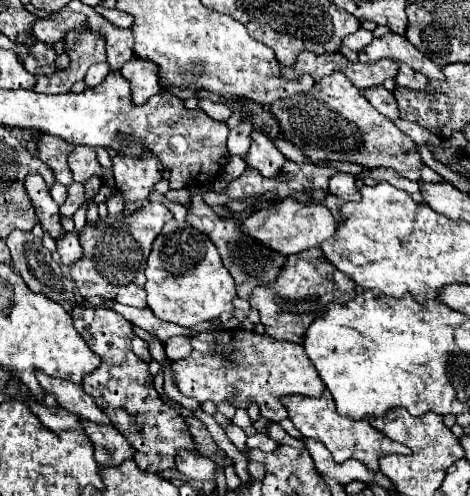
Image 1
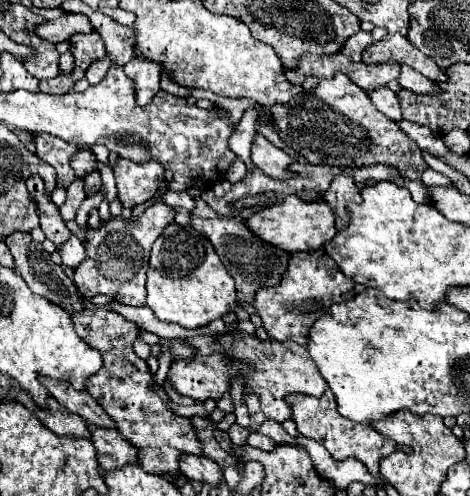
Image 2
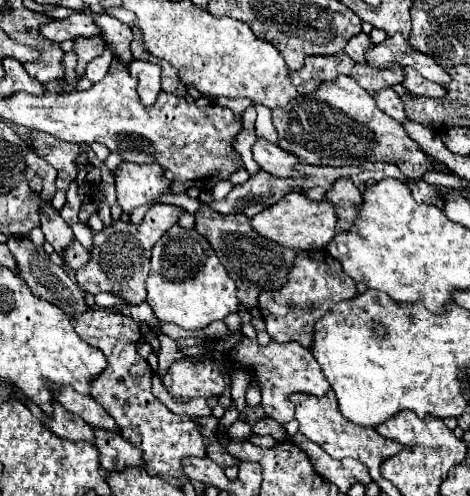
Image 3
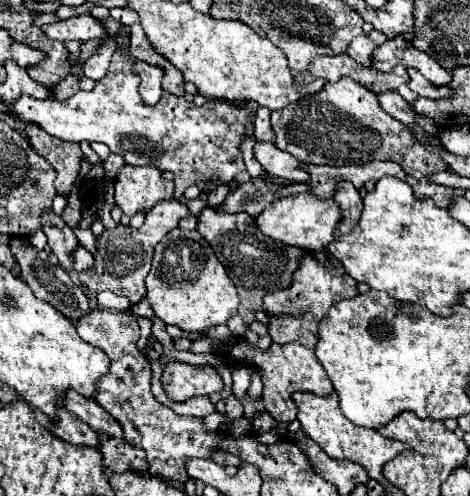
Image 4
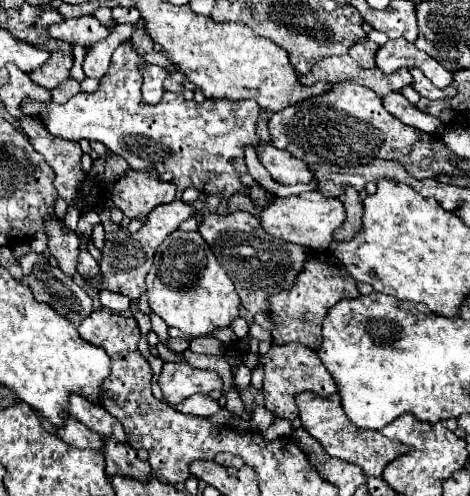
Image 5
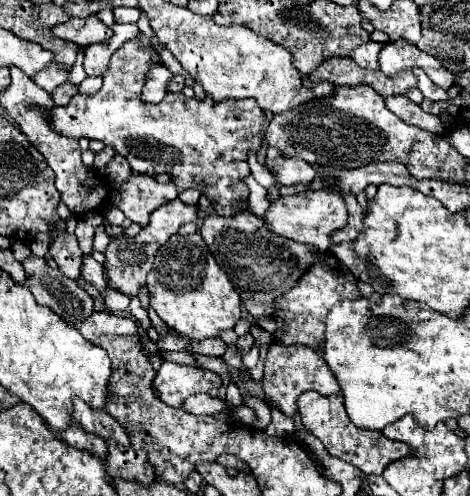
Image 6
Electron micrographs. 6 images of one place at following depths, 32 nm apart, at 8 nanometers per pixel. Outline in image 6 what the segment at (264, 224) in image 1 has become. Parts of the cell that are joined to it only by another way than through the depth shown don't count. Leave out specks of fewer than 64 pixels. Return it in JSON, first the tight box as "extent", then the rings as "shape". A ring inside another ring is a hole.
{"extent":[262,188,348,252],"shape":[[[322,188],[322,190],[306,190],[294,196],[274,200],[266,210],[266,214],[262,216],[262,220],[272,234],[284,236],[288,240],[296,240],[300,244],[308,244],[318,248],[320,252],[326,252],[330,248],[330,234],[346,226],[348,210],[342,194]]]}

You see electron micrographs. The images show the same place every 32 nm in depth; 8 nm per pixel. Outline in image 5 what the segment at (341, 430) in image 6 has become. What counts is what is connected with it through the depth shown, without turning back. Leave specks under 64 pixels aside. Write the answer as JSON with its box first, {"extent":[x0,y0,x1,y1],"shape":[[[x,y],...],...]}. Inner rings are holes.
{"extent":[296,392,408,476],"shape":[[[302,392],[296,396],[296,404],[298,404],[298,418],[302,422],[302,428],[316,438],[324,450],[332,456],[332,458],[340,458],[352,464],[358,464],[366,476],[382,476],[382,470],[388,462],[392,462],[394,458],[402,456],[408,448],[402,442],[394,442],[388,440],[386,436],[382,436],[378,430],[366,430],[366,428],[356,428],[344,414],[342,406],[340,406],[340,396],[332,394],[328,398],[316,396],[314,392]]]}

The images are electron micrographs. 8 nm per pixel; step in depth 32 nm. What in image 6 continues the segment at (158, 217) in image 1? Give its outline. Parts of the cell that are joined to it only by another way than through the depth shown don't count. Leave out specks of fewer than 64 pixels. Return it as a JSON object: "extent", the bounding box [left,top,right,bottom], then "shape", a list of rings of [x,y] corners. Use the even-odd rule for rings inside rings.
{"extent":[104,200,198,296],"shape":[[[172,200],[160,208],[156,208],[156,212],[150,214],[150,222],[148,226],[144,226],[134,238],[128,238],[126,234],[120,234],[120,236],[110,236],[110,244],[106,246],[106,260],[104,260],[104,272],[108,276],[108,288],[116,290],[116,292],[122,292],[126,296],[136,296],[140,288],[144,288],[144,280],[152,268],[152,260],[154,260],[154,254],[156,250],[172,236],[178,232],[178,228],[184,224],[184,222],[194,222],[198,220],[198,208],[196,206],[190,206],[190,204],[184,204],[182,200]]]}

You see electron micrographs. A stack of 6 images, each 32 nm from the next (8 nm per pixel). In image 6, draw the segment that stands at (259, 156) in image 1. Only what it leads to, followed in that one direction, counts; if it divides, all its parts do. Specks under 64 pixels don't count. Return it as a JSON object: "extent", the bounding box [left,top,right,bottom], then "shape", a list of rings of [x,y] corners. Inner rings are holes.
{"extent":[266,148,316,186],"shape":[[[276,148],[266,150],[266,168],[272,172],[272,176],[284,184],[284,186],[294,186],[294,184],[310,184],[312,178],[316,176],[314,168],[304,162],[296,160],[292,156],[284,156]]]}

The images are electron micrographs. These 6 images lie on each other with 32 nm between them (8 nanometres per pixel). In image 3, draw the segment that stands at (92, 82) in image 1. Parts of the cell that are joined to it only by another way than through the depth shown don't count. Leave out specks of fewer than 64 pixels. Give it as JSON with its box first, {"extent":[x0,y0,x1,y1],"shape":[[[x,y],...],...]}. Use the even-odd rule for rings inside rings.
{"extent":[86,48,112,84],"shape":[[[106,48],[102,56],[94,58],[94,60],[86,66],[86,78],[88,78],[90,82],[94,82],[94,84],[100,82],[100,80],[106,76],[106,72],[108,72],[110,62],[112,62],[112,52]]]}

